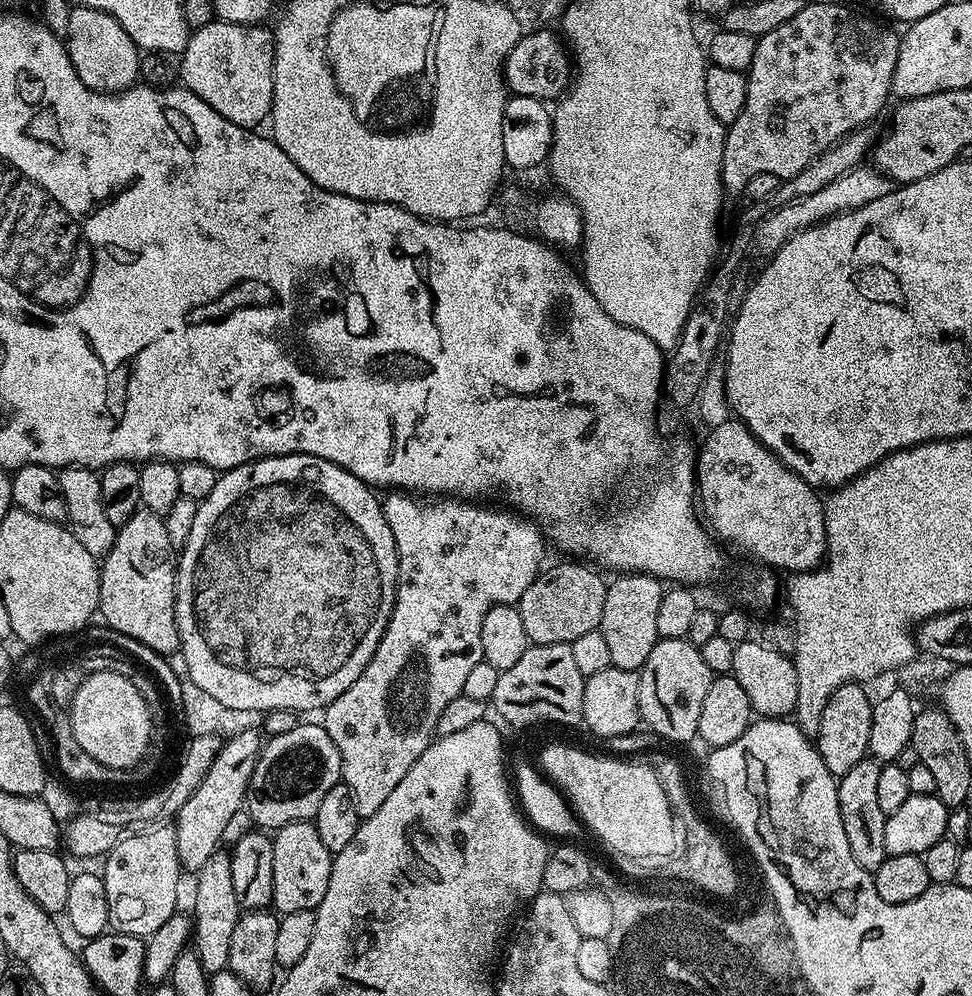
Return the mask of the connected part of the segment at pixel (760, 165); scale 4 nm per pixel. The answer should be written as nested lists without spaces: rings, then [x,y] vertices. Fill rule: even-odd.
[[[812,2],[805,3],[802,10],[798,10],[798,14],[794,14],[794,18],[790,18],[790,22],[782,22],[782,26],[778,26],[778,30],[770,30],[770,34],[759,37],[756,42],[756,49],[754,50],[754,62],[748,67],[747,78],[748,85],[746,86],[746,106],[742,106],[742,114],[738,114],[738,118],[734,118],[732,124],[727,125],[724,133],[724,149],[722,150],[722,182],[724,183],[725,193],[732,194],[732,192],[743,193],[748,187],[748,180],[754,178],[754,174],[774,174],[780,177],[781,181],[786,181],[792,178],[792,176],[799,174],[800,171],[806,169],[808,164],[814,162],[818,158],[818,154],[822,154],[830,146],[834,146],[838,143],[843,136],[853,132],[855,128],[863,128],[873,123],[872,119],[879,114],[884,108],[884,103],[890,100],[890,93],[892,90],[892,78],[894,76],[894,70],[896,69],[896,63],[898,62],[898,50],[900,49],[900,36],[898,32],[895,32],[892,28],[887,28],[884,24],[879,24],[876,20],[871,20],[868,16],[859,16],[852,8],[847,8],[844,4],[812,4]]]

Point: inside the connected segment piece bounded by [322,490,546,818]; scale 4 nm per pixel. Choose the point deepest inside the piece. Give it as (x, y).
(457, 561)

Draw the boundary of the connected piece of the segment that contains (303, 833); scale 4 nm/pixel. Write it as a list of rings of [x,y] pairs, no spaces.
[[[299,820],[275,829],[272,849],[274,850],[272,904],[275,911],[283,914],[294,910],[316,909],[322,898],[326,898],[334,856],[326,850],[326,846],[322,846],[322,838],[318,838],[315,823]]]

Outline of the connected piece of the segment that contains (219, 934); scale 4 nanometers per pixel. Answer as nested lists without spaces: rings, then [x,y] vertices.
[[[217,850],[202,866],[202,870],[196,873],[198,880],[198,900],[194,911],[194,951],[200,960],[204,971],[208,974],[225,971],[230,958],[230,938],[234,934],[234,926],[240,920],[242,909],[238,898],[234,894],[234,881],[230,878],[231,855],[227,851]]]

